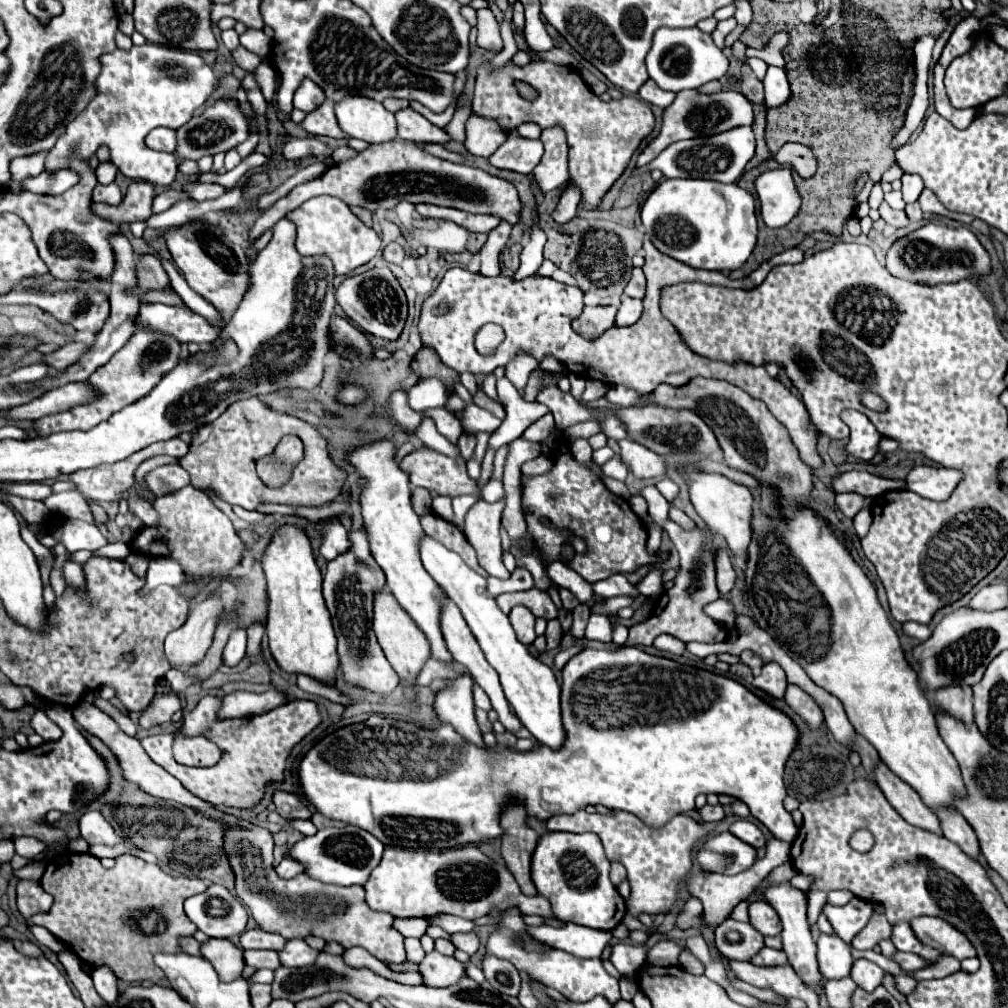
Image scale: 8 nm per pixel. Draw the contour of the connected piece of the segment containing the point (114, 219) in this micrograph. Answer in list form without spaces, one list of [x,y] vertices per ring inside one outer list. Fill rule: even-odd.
[[[135,181],[129,185],[119,205],[93,201],[91,211],[97,217],[107,219],[115,225],[125,225],[131,221],[147,221],[153,215],[153,199],[155,199],[155,187],[147,181]]]

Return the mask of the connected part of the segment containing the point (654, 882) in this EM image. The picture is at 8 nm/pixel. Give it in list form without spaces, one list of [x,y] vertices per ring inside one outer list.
[[[583,809],[567,815],[553,815],[547,821],[549,831],[571,831],[585,833],[593,831],[599,835],[605,855],[609,861],[619,861],[627,869],[627,879],[631,885],[629,913],[637,917],[639,913],[649,915],[667,915],[679,901],[679,885],[691,875],[693,847],[701,837],[705,837],[705,829],[689,815],[677,815],[671,823],[661,829],[651,829],[641,823],[633,813],[627,811],[611,811],[611,813],[587,813]]]

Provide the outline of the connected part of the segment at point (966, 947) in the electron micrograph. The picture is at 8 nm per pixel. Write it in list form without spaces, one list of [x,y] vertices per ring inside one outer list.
[[[937,917],[913,919],[911,929],[923,945],[937,949],[941,955],[951,955],[959,961],[967,957],[975,957],[975,949],[969,943],[969,939],[965,939],[961,931],[957,931],[943,919],[937,919]]]

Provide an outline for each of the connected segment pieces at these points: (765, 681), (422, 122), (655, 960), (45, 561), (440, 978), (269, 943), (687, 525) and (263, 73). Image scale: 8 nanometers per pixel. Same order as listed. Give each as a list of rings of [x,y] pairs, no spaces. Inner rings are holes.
[[[765,663],[761,667],[761,673],[753,677],[753,685],[773,697],[783,697],[785,687],[787,687],[785,671],[777,663]]]
[[[411,107],[399,109],[395,113],[395,117],[397,117],[397,135],[405,141],[413,141],[413,143],[445,143],[445,141],[449,141],[449,135],[443,129],[439,129],[437,125],[427,121],[421,113],[413,111]]]
[[[659,941],[647,953],[647,963],[653,963],[653,965],[677,965],[681,951],[685,951],[685,945],[679,945],[675,941]]]
[[[21,527],[21,535],[23,539],[29,543],[29,547],[33,549],[35,557],[39,559],[39,569],[41,569],[41,577],[43,577],[43,585],[49,585],[49,573],[55,565],[55,555],[51,549],[47,549],[45,545],[39,543],[39,539],[29,531],[29,527]]]
[[[433,951],[419,963],[419,973],[423,975],[423,983],[429,987],[449,987],[465,977],[465,963]]]
[[[261,927],[247,929],[241,933],[241,949],[273,949],[281,951],[285,947],[287,939],[283,935],[265,931]]]
[[[673,507],[669,515],[671,515],[671,519],[673,519],[673,521],[677,521],[677,523],[679,523],[679,525],[681,525],[685,531],[695,529],[695,523],[693,523],[693,521],[691,521],[691,519],[689,519],[689,517],[683,513],[683,511],[679,511],[679,509],[675,509],[675,507]]]
[[[263,65],[263,67],[257,67],[255,75],[257,75],[257,83],[261,83],[261,89],[263,89],[265,99],[271,103],[273,97],[275,97],[275,89],[277,89],[275,69],[271,65]]]

